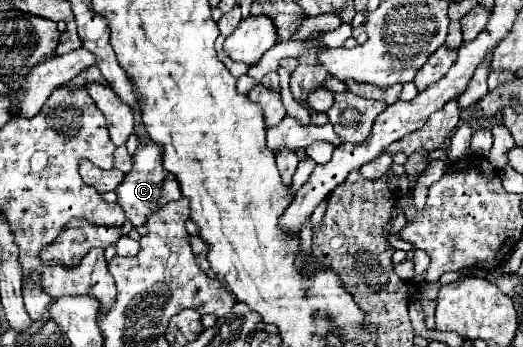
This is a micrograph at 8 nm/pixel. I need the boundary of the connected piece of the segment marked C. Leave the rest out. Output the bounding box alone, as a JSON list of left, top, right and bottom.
[115,143,181,227]

